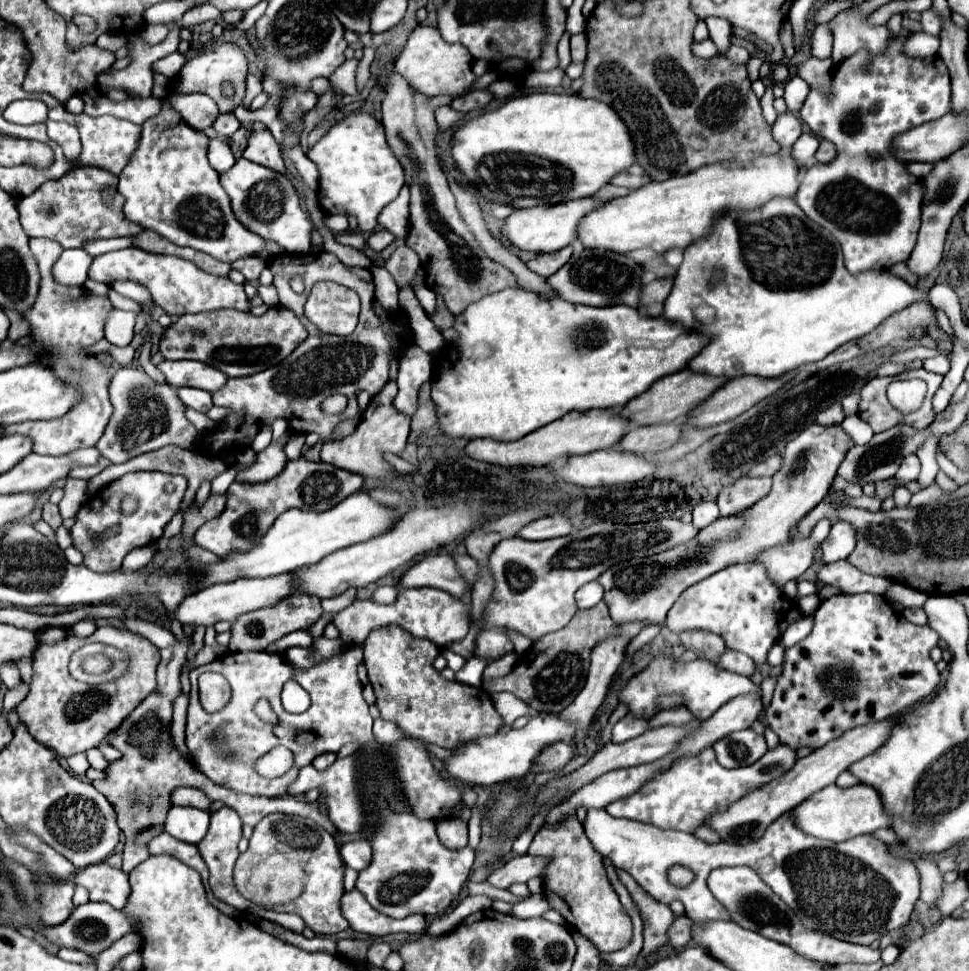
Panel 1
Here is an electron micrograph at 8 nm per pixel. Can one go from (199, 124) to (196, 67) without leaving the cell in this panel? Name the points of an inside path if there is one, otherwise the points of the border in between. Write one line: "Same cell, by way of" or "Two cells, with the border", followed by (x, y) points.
Two cells, with the border (169, 93), (179, 95), (203, 94), (209, 96), (211, 99), (215, 100), (218, 110), (220, 111), (220, 114)

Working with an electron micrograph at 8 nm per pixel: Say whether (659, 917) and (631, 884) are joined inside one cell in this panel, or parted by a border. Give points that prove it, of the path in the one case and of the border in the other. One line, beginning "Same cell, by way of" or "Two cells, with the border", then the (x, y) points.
Same cell, by way of (646, 901)

